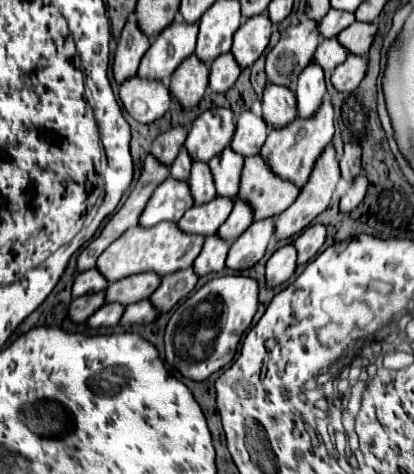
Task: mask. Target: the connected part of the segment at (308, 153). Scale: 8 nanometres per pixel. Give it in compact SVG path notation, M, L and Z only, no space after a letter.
M325 99L319 105L319 111L311 115L311 119L293 119L291 123L287 123L287 127L271 129L265 145L261 147L261 155L279 177L293 181L297 187L303 187L317 157L331 143L331 139L333 139L333 105L329 99Z

